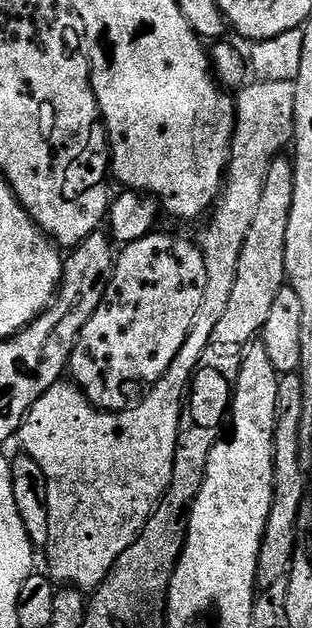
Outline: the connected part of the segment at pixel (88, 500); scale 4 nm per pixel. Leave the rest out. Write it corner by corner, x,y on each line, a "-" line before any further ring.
254,80
237,91
230,168
224,189
212,210
214,219
203,232
202,238
200,237
204,264
208,268
204,304
200,304
200,316
196,316
196,324
192,332
188,332
184,348
180,348
176,360
172,360
162,379
153,383
151,390
154,391
139,406
134,404
117,412
97,410
73,381
63,380
48,388
48,392
44,392
44,396
40,396
40,400
36,400
36,404
32,404
32,408
26,413
26,419
18,429
16,438
17,441
22,441
21,449
24,453
36,460
40,468
44,468
44,480
48,480
48,544
44,548
44,554
50,565
49,577
55,583
83,592
97,590
116,560
120,560
120,556
138,539
144,524
152,517
154,509
170,487
174,453
178,447
178,425
182,419
190,379
194,376
194,369
200,364
200,356
204,356
204,348
208,348
212,340
212,332
216,332
216,324
220,324
220,319
228,308
232,284
236,284
240,252
244,248
244,240
248,240
252,220
256,220
256,212
260,212
260,196
264,193
268,170
274,159
285,151
282,149
291,145
295,116
296,88
293,82

